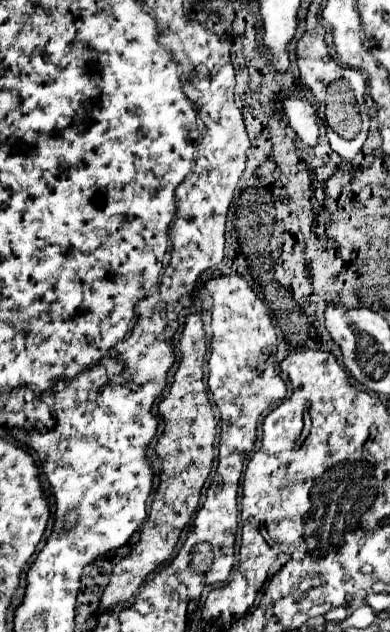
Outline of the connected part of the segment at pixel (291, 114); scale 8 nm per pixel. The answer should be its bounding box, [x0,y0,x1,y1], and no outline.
[282,98,318,146]

